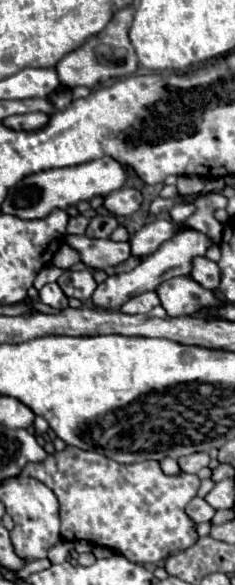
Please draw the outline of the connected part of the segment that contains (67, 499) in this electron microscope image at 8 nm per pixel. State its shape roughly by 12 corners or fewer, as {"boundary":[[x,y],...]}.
{"boundary":[[75,446],[19,476],[49,486],[63,540],[135,564],[197,542],[199,478]]}

